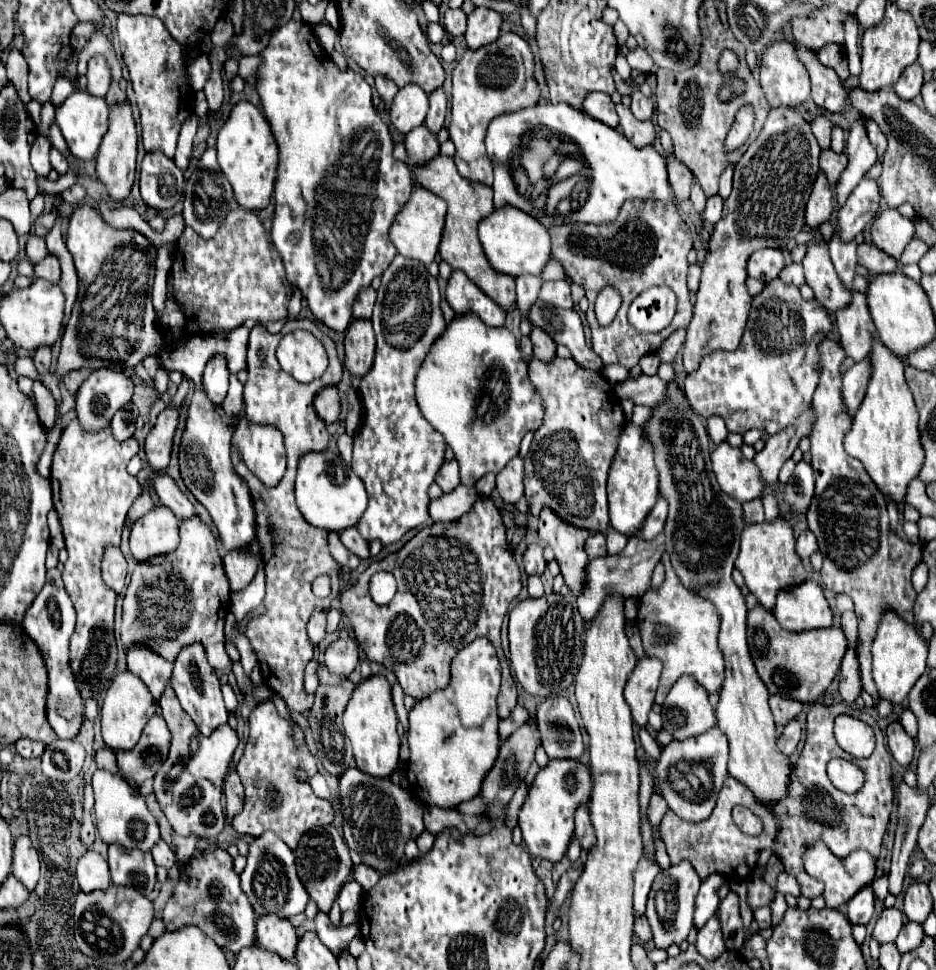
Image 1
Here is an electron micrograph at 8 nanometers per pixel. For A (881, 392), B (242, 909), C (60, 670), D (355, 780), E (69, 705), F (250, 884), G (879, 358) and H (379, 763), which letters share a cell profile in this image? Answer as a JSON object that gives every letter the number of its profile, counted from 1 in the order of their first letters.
{"A":1,"B":2,"C":3,"D":4,"E":3,"F":5,"G":1,"H":6}

